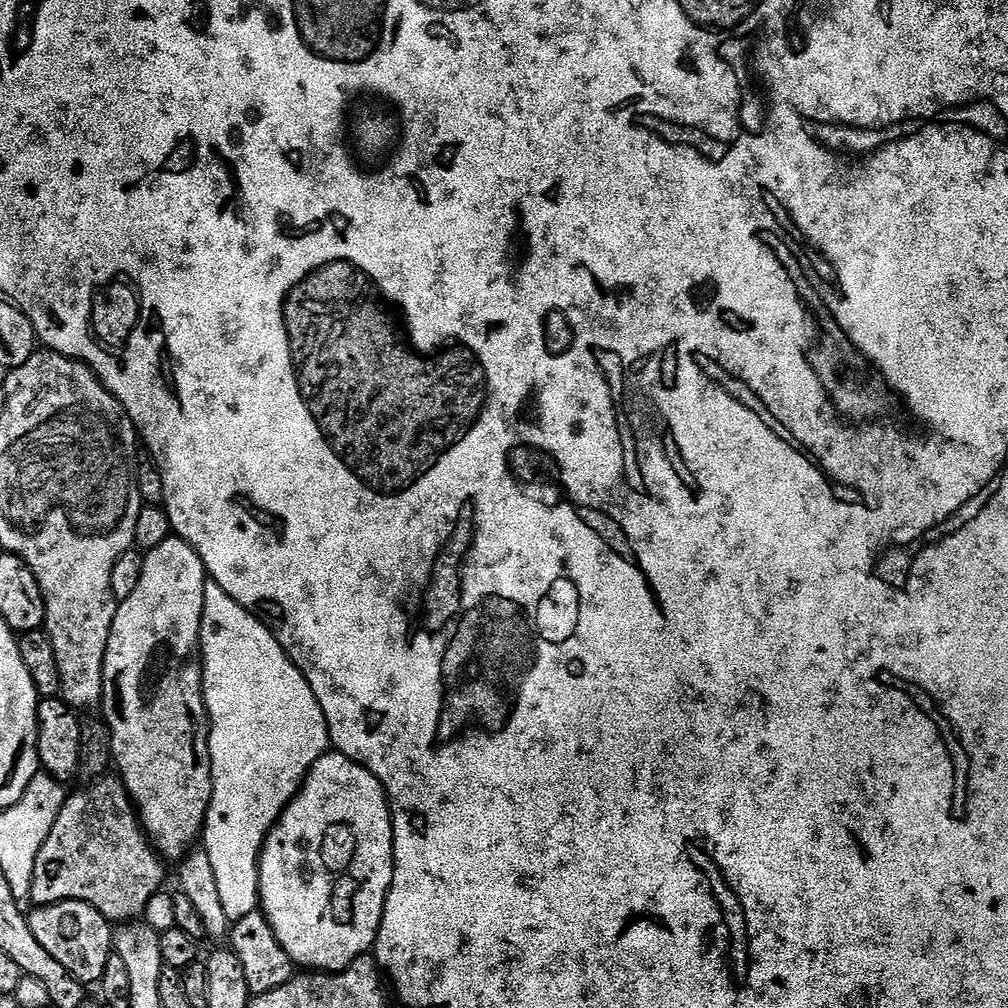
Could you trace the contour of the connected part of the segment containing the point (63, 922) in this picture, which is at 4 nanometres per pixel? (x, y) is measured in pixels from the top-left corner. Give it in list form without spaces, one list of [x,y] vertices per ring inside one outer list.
[[[62,900],[59,904],[42,904],[31,909],[27,913],[28,925],[42,950],[54,958],[54,962],[59,962],[75,980],[79,980],[85,986],[95,985],[102,978],[106,968],[106,962],[113,956],[113,925],[94,906],[82,904],[79,900]]]

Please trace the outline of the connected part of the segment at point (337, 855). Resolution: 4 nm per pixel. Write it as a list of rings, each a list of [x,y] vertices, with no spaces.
[[[329,750],[324,753],[318,762],[304,778],[304,783],[296,791],[296,796],[285,806],[280,813],[276,824],[269,829],[264,837],[264,849],[260,851],[260,903],[264,916],[270,922],[282,950],[290,954],[293,965],[304,970],[318,972],[342,972],[349,968],[359,956],[373,951],[376,935],[382,922],[384,903],[388,897],[388,891],[392,889],[392,879],[396,863],[392,860],[392,811],[388,808],[388,798],[384,795],[384,787],[378,782],[378,778],[369,768],[363,768],[358,762],[343,756],[341,752]]]

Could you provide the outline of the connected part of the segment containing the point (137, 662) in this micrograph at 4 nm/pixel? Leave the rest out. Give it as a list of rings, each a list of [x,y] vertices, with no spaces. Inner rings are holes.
[[[170,538],[145,555],[142,579],[130,598],[119,601],[104,659],[102,716],[112,736],[112,759],[155,851],[165,861],[179,861],[201,839],[208,799],[212,796],[212,763],[204,707],[204,674],[200,623],[206,573],[200,555],[184,540]]]

